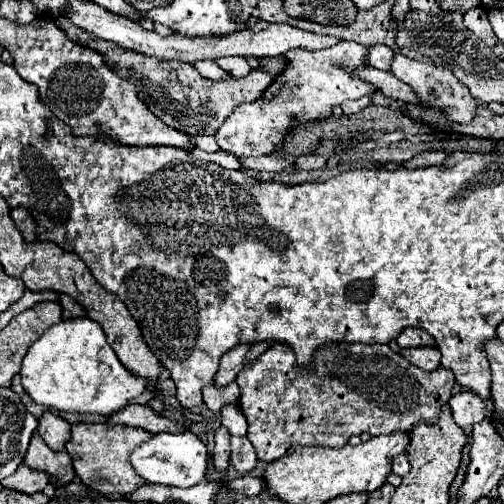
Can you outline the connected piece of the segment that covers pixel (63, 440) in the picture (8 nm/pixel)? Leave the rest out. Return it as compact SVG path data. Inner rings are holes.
M43 412L43 416L39 418L39 428L37 428L39 436L45 440L45 444L51 448L51 450L63 450L65 444L69 442L71 438L71 424L53 414L53 412Z

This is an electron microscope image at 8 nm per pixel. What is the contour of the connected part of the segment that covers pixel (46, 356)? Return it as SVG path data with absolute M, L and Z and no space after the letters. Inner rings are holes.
M91 318L63 320L43 332L23 358L21 384L41 406L59 412L109 416L147 390L147 380L129 372L107 344L103 328Z

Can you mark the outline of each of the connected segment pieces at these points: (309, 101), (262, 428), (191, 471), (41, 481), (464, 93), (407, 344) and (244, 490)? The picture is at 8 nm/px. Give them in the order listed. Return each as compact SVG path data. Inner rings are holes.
M339 42L327 50L309 50L293 48L287 52L287 68L273 84L263 92L255 102L241 104L217 130L215 138L221 150L237 156L265 156L277 150L283 142L283 136L297 126L297 122L319 120L331 114L333 106L339 106L343 100L371 96L377 92L377 86L357 78L353 72L367 64L367 48L357 42Z
M329 342L329 344L323 344L315 350L313 358L311 358L311 364L309 366L299 366L297 360L295 360L295 352L291 346L287 344L273 344L267 352L263 352L259 358L255 358L253 362L245 364L245 368L237 374L237 380L235 380L241 388L241 398L239 398L239 408L243 410L243 414L247 416L247 422L249 422L249 430L247 430L247 438L253 442L255 446L255 452L259 456L259 460L263 462L275 462L279 460L281 456L289 456L293 454L293 450L303 444L303 446L343 446L349 442L349 436L353 434L361 434L361 432L369 432L371 436L377 436L377 434L387 434L387 432L393 432L393 430L403 430L403 432L411 432L411 426L417 424L417 422L429 422L429 424L435 424L439 414L441 414L441 408L443 404L449 402L451 398L451 390L455 386L455 376L453 372L449 372L447 368L437 368L433 372L423 372L421 368L413 366L409 360L405 360L399 352L393 352L387 344L361 344L361 342L355 342L355 344L349 344L349 342Z
M191 430L177 432L177 434L155 434L151 440L141 444L133 454L131 454L131 464L137 470L139 476L143 476L149 484L165 484L165 486L179 486L179 488L189 488L199 482L203 482L209 474L211 466L211 456L207 446L201 442L197 434Z
M19 464L19 468L15 470L13 476L1 480L1 486L15 488L15 490L27 492L27 494L41 492L47 484L49 484L49 476L45 476L45 472L41 472L41 470L37 472L25 464Z
M395 54L393 62L391 62L391 74L397 76L399 80L403 80L405 84L413 86L413 90L417 90L417 94L421 96L421 104L443 108L447 112L449 120L459 122L459 124L469 124L469 120L473 120L477 104L475 104L473 96L469 96L469 90L463 84L459 84L459 80L453 76L453 72L433 66L433 64L429 66L425 62L411 60L405 54Z
M405 328L397 336L397 344L401 348L415 348L415 346L435 346L435 340L421 328Z
M241 476L241 478L233 478L229 486L245 496L255 496L265 488L265 480L261 476Z

